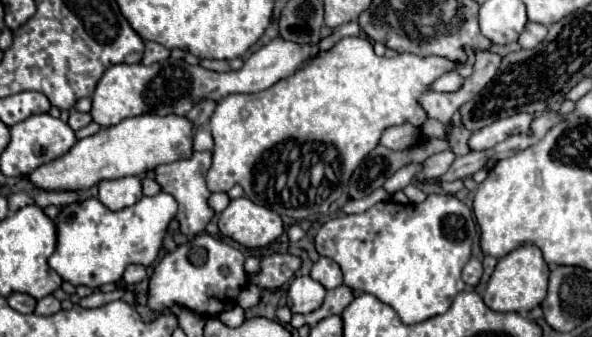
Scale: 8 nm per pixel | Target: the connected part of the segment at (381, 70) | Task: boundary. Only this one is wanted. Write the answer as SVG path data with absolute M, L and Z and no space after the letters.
M346 37L336 43L332 51L324 51L306 61L302 69L298 69L292 77L278 81L272 89L260 95L228 95L218 103L210 119L214 151L206 185L212 193L216 193L228 191L240 183L250 201L296 221L326 213L328 207L346 193L354 169L378 145L382 131L402 123L422 125L428 115L420 107L420 95L426 93L440 75L458 71L462 65L464 63L460 61L436 55L420 57L412 53L398 53L394 57L378 57L370 39Z

